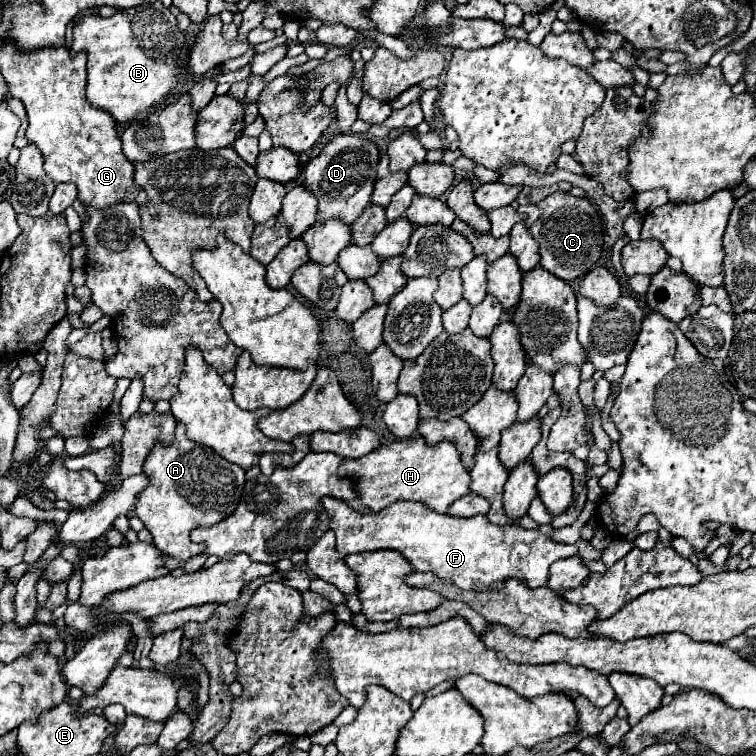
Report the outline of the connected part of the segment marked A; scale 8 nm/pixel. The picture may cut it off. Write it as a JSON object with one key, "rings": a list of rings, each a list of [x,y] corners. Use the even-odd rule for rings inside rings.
{"rings":[[[177,422],[175,434],[177,436],[171,446],[165,448],[155,444],[145,460],[143,472],[149,476],[149,486],[139,494],[135,514],[143,520],[161,552],[177,560],[189,560],[205,548],[203,544],[191,542],[191,532],[195,528],[207,528],[221,522],[239,506],[245,486],[245,470],[227,462],[211,448],[189,440],[181,422]]]}

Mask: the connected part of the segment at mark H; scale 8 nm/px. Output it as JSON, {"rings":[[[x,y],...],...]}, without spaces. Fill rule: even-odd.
{"rings":[[[421,436],[395,440],[379,446],[363,458],[345,460],[339,468],[339,474],[355,478],[363,504],[373,512],[379,512],[397,500],[421,500],[435,512],[447,512],[457,498],[471,492],[471,476],[463,466],[455,444],[439,442],[429,446]]]}

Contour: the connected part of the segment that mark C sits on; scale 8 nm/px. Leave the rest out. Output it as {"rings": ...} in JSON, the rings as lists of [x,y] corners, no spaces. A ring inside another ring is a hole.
{"rings":[[[555,192],[537,204],[541,216],[529,228],[539,244],[541,266],[557,278],[571,282],[587,274],[603,250],[603,220],[589,198],[577,198],[569,192]]]}

